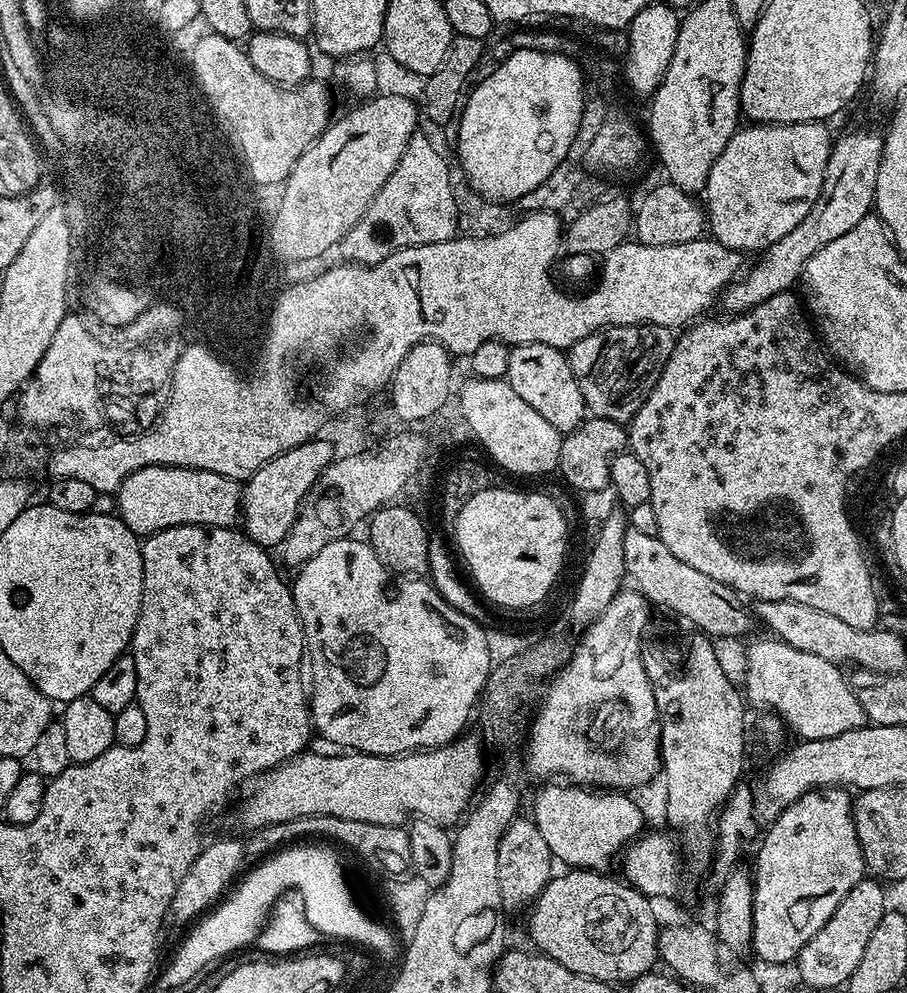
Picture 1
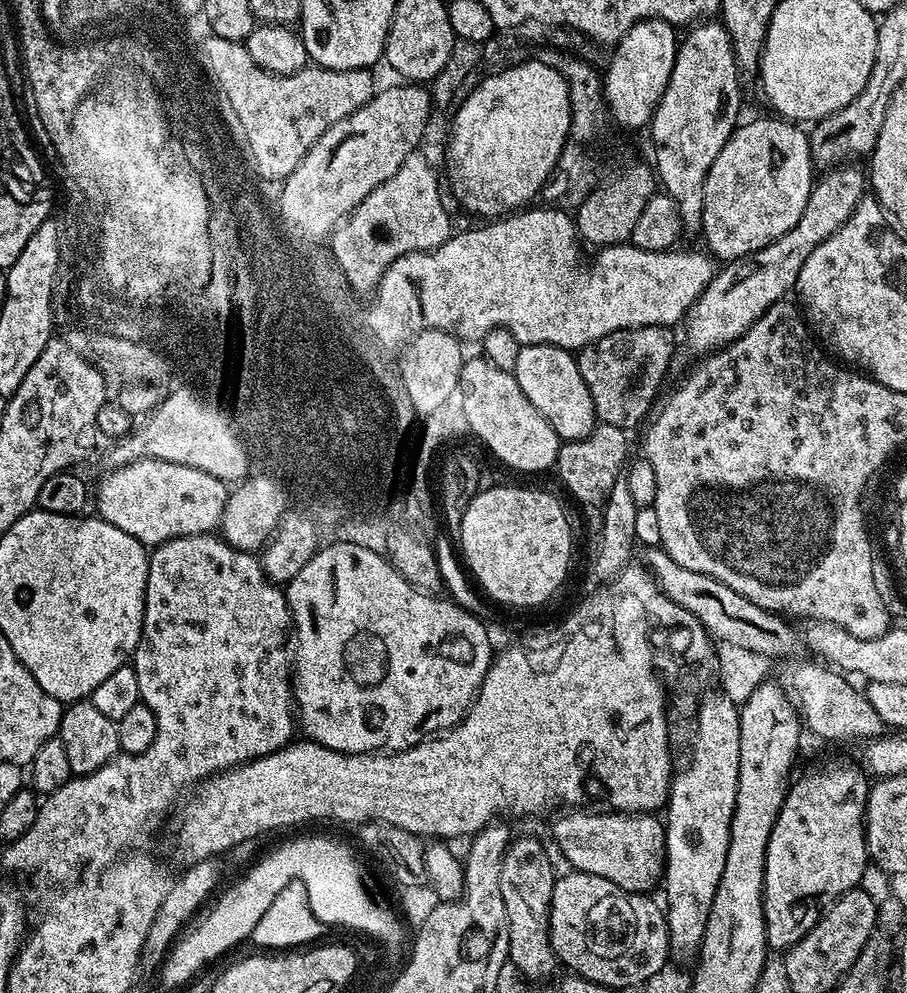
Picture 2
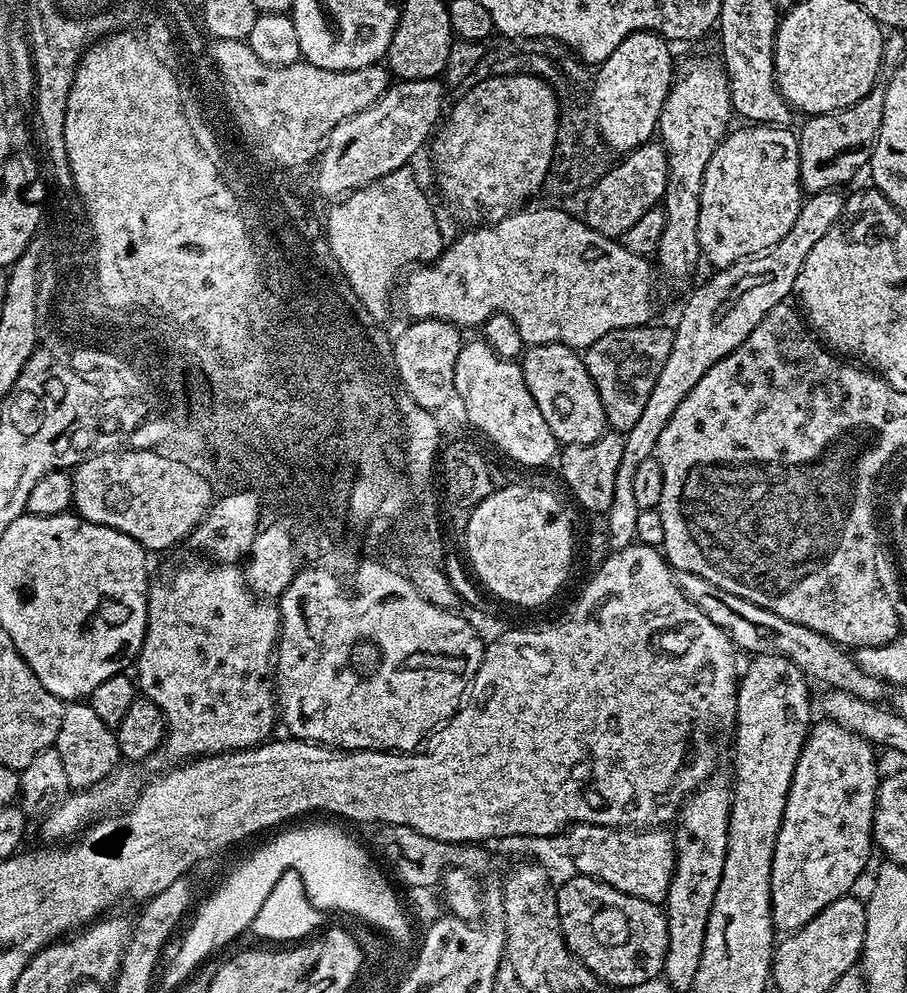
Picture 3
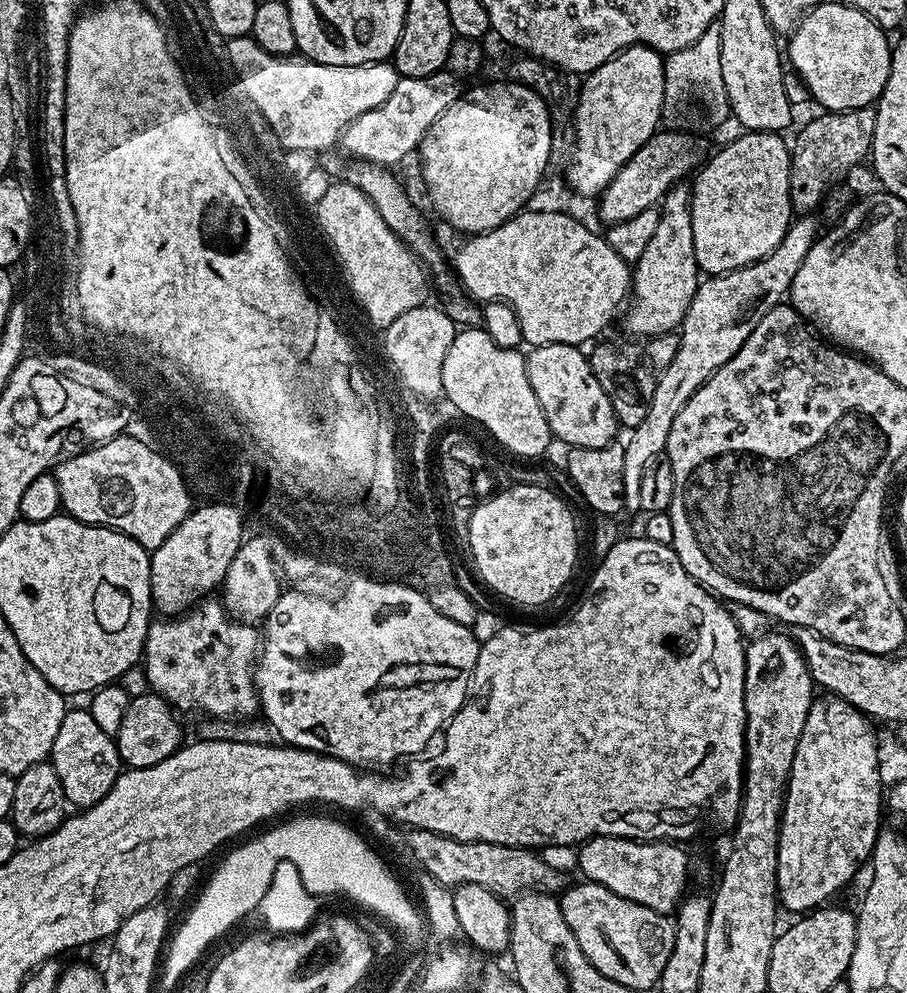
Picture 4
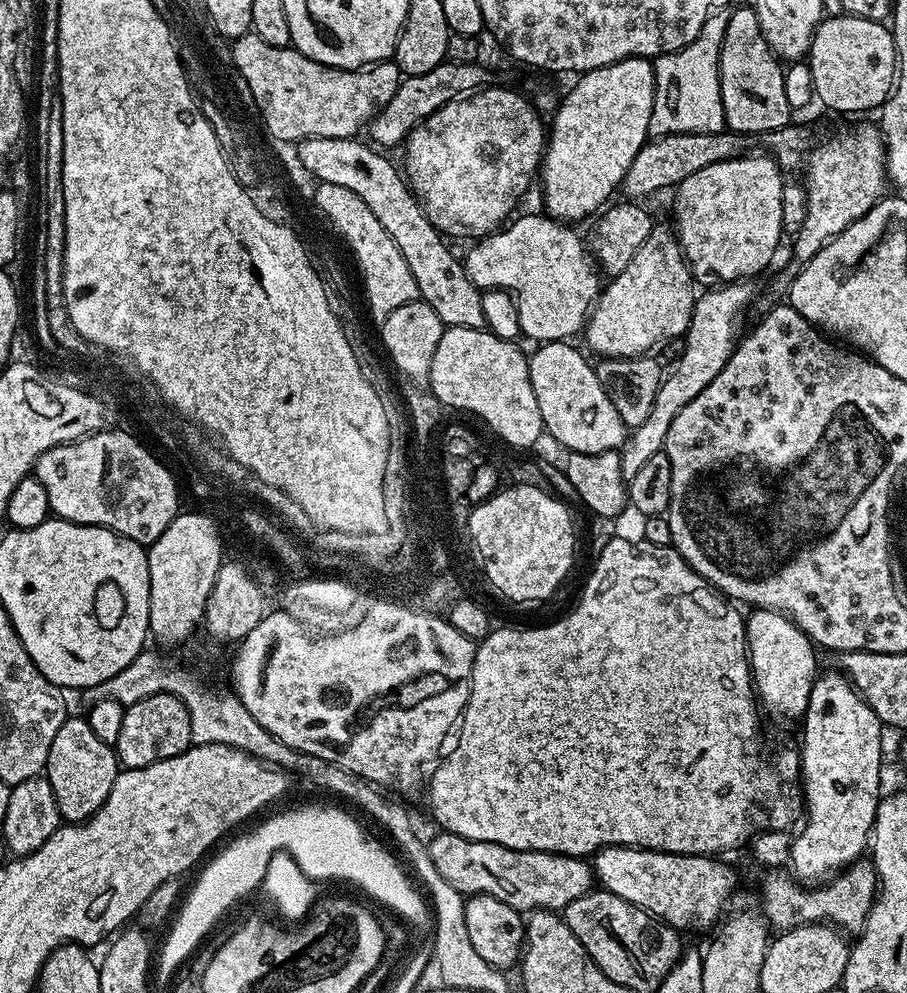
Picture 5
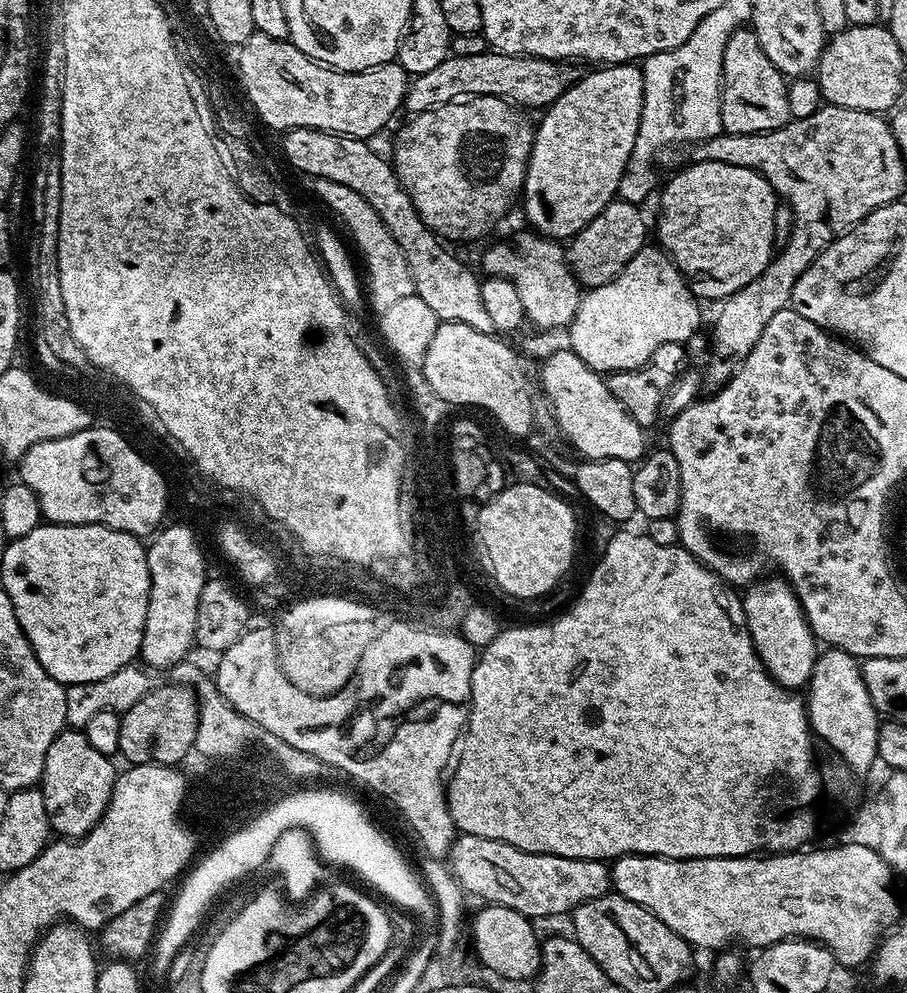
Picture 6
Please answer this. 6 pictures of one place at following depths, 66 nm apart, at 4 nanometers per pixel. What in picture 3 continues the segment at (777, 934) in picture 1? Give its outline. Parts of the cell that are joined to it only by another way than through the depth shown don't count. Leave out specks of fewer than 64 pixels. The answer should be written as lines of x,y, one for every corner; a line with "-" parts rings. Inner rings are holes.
827,718
811,725
798,766
794,766
794,778
790,782
790,794
786,798
786,810
782,826
778,830
778,842
774,846
774,862
770,874
772,895
772,926
777,933
797,932
810,918
814,918
830,902
849,895
856,879
864,872
868,859
874,853
872,823
876,809
876,790
880,787
881,773
876,773
876,756
873,745
858,734
846,730

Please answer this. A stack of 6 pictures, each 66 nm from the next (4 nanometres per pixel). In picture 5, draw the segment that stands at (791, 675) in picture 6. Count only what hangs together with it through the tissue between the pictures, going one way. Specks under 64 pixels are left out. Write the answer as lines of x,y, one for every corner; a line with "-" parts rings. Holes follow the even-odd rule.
756,608
746,616
746,635
748,637
748,667
752,669
752,682
763,715
776,724
788,724
791,720
799,721
808,708
810,690
814,686
818,669
816,669
817,645
792,621
790,616
776,612
772,608

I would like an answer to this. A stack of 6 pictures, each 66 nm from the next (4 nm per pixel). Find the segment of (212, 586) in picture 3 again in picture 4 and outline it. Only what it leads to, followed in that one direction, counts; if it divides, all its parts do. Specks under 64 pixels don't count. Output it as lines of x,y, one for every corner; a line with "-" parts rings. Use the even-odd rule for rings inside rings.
201,599
175,618
156,618
149,623
142,657
144,676
149,689
164,697
181,713
205,712
205,717
217,720
255,717
260,712
260,697
256,694
254,665
262,647
261,633
255,632
251,623
232,619
223,603
212,599

